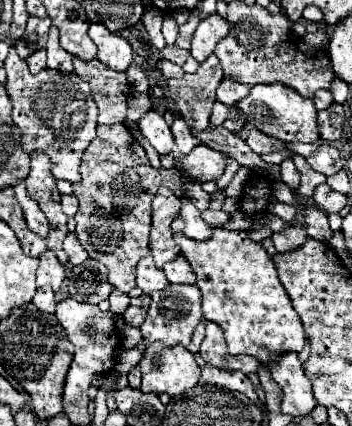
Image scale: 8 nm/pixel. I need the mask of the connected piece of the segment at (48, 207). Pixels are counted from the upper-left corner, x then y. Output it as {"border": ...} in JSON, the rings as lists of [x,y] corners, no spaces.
{"border":[[[33,153],[31,155],[31,171],[25,177],[25,185],[27,185],[27,193],[33,201],[37,201],[37,205],[41,207],[41,211],[47,215],[51,231],[53,231],[53,239],[47,239],[47,247],[57,255],[57,259],[67,265],[67,255],[61,243],[67,237],[67,215],[61,211],[61,193],[57,189],[55,177],[51,175],[49,169],[49,157],[41,155],[41,153]]]}

